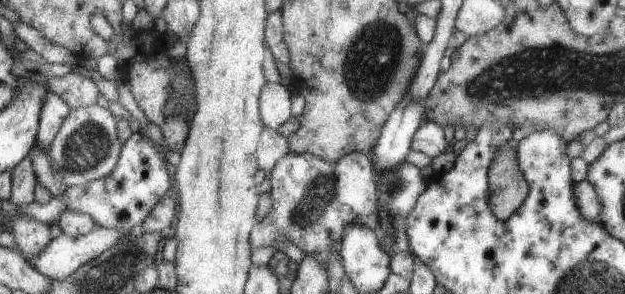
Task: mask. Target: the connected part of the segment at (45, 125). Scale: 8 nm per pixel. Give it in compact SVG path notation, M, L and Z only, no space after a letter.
M52 90L48 93L41 117L38 145L50 147L73 110L73 106L69 105L56 91Z

